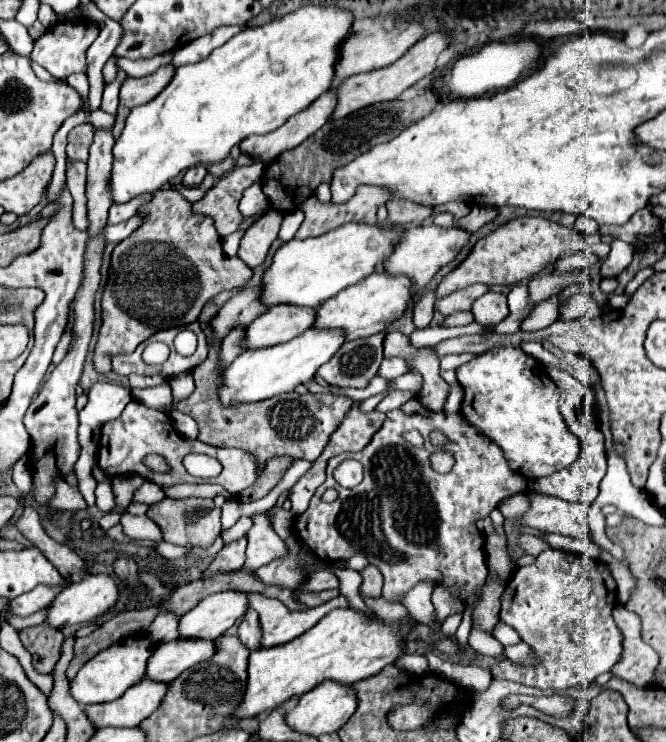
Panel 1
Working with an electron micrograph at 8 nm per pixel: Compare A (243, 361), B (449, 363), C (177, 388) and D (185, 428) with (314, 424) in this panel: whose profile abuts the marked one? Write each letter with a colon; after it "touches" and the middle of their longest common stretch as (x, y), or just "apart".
A: touches (242, 402)
B: apart
C: touches (191, 393)
D: touches (190, 417)

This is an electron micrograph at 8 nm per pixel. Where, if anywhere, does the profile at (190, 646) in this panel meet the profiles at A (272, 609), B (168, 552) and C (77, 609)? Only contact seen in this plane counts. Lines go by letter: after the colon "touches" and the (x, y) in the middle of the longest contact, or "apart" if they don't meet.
A: apart
B: apart
C: apart

